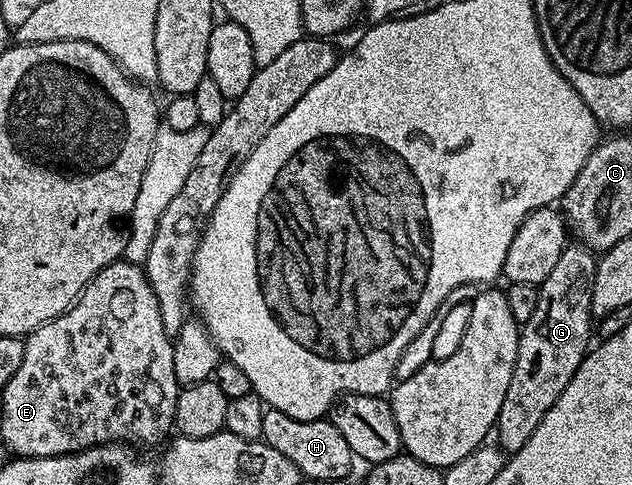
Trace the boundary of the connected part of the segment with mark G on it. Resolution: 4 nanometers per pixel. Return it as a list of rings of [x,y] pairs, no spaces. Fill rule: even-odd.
[[[569,244],[563,256],[559,256],[559,264],[555,264],[551,276],[540,284],[541,295],[535,316],[521,327],[515,372],[511,372],[511,384],[507,384],[507,396],[503,396],[503,408],[499,408],[495,427],[496,445],[506,455],[514,454],[535,436],[535,428],[539,428],[543,416],[551,412],[551,404],[559,400],[563,388],[567,388],[571,376],[575,376],[579,364],[591,349],[589,329],[595,321],[591,292],[596,271],[594,251],[580,244]]]

